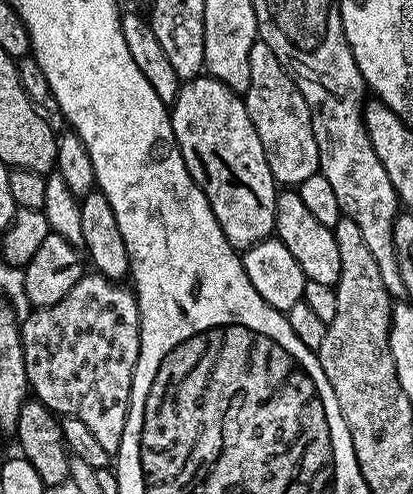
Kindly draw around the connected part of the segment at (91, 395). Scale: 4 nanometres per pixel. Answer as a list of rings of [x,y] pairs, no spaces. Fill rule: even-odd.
[[[88,271],[70,287],[70,291],[66,291],[66,295],[62,295],[62,299],[58,299],[58,303],[45,309],[33,308],[31,312],[28,318],[20,321],[29,390],[35,400],[61,418],[82,419],[86,428],[98,438],[99,445],[114,455],[122,443],[122,431],[126,431],[134,367],[140,350],[140,308],[135,292],[127,284]]]

